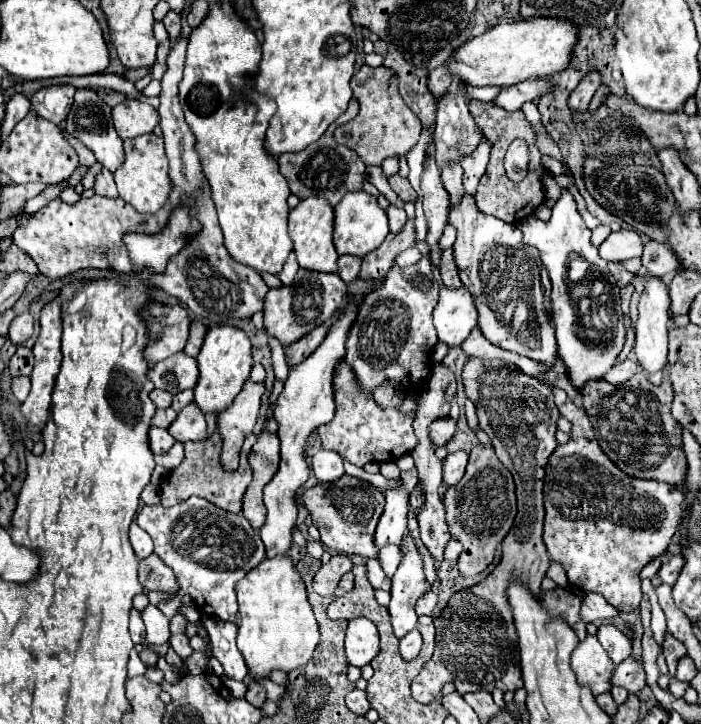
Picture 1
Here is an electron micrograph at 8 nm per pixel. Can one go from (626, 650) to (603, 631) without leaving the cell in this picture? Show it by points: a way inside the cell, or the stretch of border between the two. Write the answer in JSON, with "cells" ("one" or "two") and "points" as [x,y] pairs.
{"cells":"one","points":[[615,638]]}

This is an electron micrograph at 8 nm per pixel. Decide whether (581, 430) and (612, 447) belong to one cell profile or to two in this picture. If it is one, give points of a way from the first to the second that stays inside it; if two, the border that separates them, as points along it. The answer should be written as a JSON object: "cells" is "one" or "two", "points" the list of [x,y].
{"cells":"two","points":[[579,404],[584,407],[590,419],[595,439],[598,441],[601,451],[624,474],[642,480],[659,480],[676,488],[681,488]]}

